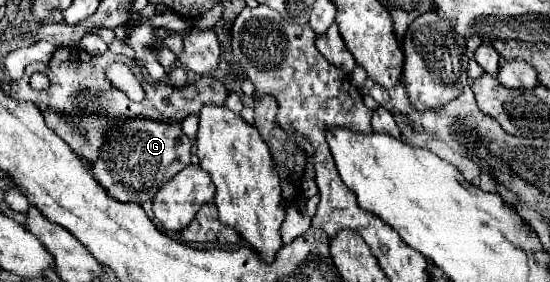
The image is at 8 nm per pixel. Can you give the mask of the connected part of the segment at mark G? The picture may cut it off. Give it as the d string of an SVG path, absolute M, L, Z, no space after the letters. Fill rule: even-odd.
M133 119L125 121L121 127L113 129L113 133L109 133L109 139L103 145L91 173L111 197L129 203L145 203L155 197L163 183L185 169L189 165L189 159L189 137L181 131L179 125Z

